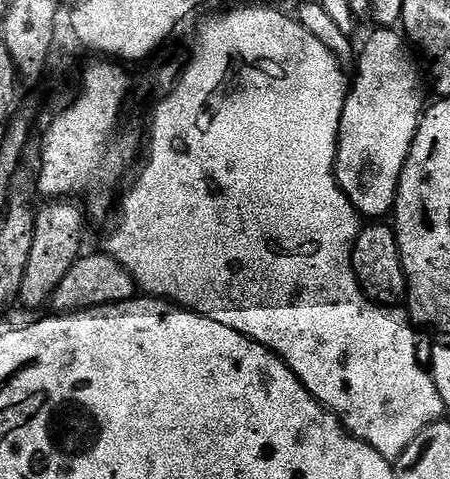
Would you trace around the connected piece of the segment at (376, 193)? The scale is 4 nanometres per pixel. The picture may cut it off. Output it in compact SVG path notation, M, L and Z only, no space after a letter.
M394 28L375 30L357 55L359 71L342 111L336 155L339 187L367 219L384 218L394 210L400 175L427 103L423 77L406 50L406 38Z

